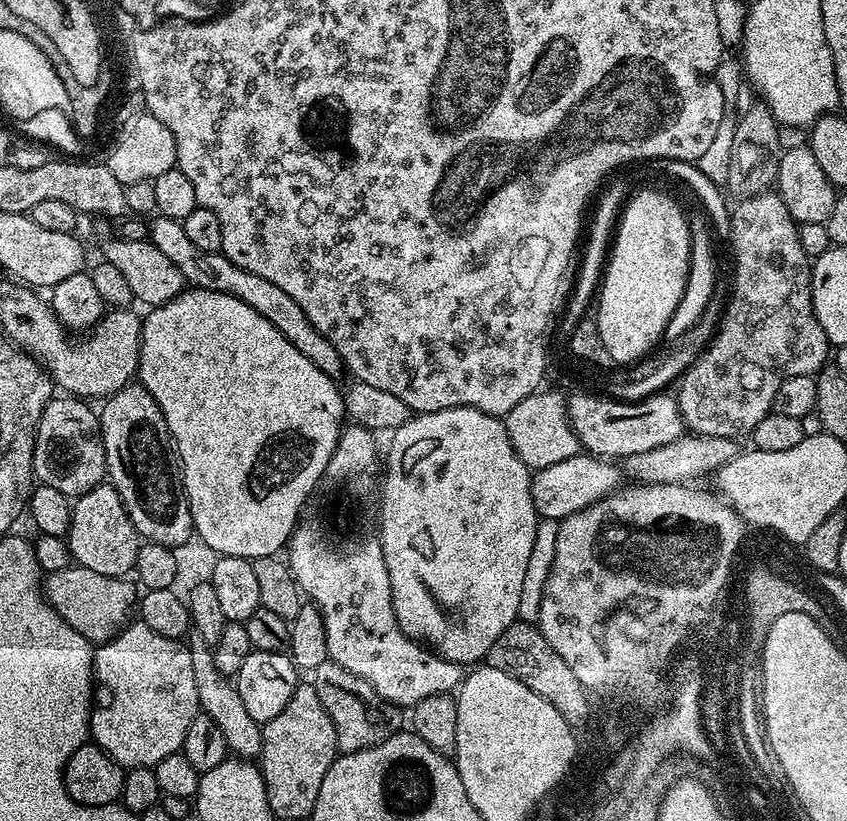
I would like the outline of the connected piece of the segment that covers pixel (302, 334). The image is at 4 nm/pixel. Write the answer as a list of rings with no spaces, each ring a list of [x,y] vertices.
[[[157,215],[155,219],[156,221],[153,219],[150,224],[152,243],[158,246],[158,250],[162,250],[162,254],[166,254],[166,258],[174,262],[174,266],[178,266],[178,270],[182,270],[185,281],[191,287],[221,292],[246,302],[246,306],[258,310],[262,318],[269,320],[294,347],[302,350],[302,354],[306,354],[306,358],[310,358],[310,362],[314,362],[318,370],[333,378],[345,375],[344,359],[340,357],[338,350],[312,325],[310,318],[306,318],[302,306],[298,306],[298,302],[294,302],[294,298],[290,298],[286,290],[278,290],[274,282],[266,282],[266,278],[258,278],[258,274],[250,274],[250,270],[242,270],[242,266],[234,266],[234,262],[230,262],[230,258],[226,258],[221,251],[198,250],[198,246],[194,246],[194,242],[190,242],[190,238],[187,237],[181,221],[161,215]]]

